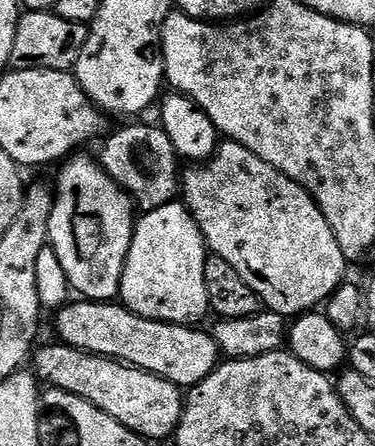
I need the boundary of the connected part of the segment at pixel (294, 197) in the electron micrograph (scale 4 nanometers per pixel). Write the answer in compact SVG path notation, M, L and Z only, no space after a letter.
M221 142L215 155L203 166L185 166L182 171L182 202L196 218L209 252L222 257L222 261L230 261L238 277L258 293L261 304L269 311L277 311L285 317L315 311L327 303L329 296L345 282L344 270L350 267L349 260L345 259L334 237L334 229L330 229L310 192L242 145Z

